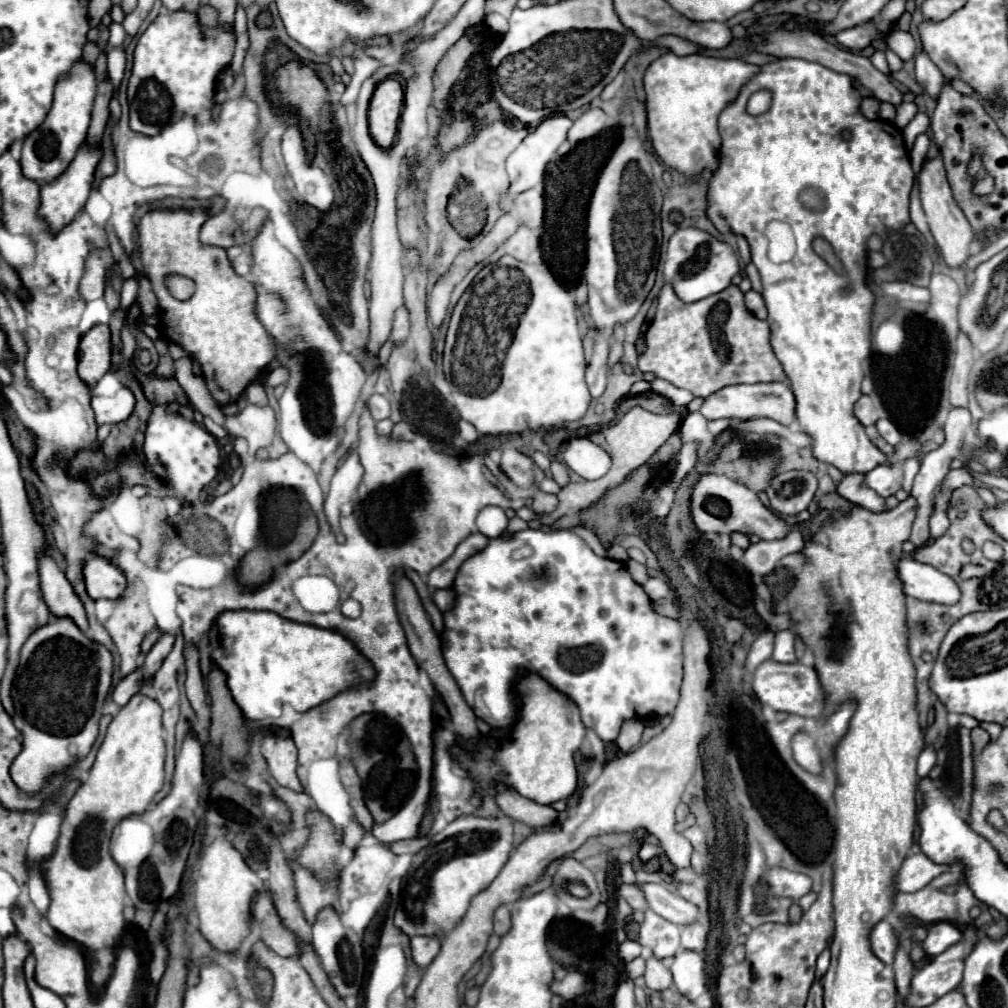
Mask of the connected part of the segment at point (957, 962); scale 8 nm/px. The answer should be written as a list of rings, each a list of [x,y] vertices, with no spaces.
[[[968,927],[964,931],[964,939],[958,945],[952,945],[942,955],[934,957],[928,965],[924,965],[912,979],[912,993],[906,999],[908,1007],[926,1007],[946,993],[954,991],[962,981],[964,961],[974,949],[974,941],[978,931]]]

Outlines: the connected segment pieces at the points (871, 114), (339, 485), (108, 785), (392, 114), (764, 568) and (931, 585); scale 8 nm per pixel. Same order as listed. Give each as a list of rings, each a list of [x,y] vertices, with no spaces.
[[[866,97],[860,105],[862,115],[866,115],[868,119],[878,119],[878,111],[880,111],[880,101],[876,97]]]
[[[348,455],[346,461],[338,467],[336,477],[332,479],[330,493],[324,501],[324,515],[328,519],[328,525],[332,531],[338,529],[340,521],[340,507],[344,501],[350,501],[350,497],[356,491],[356,485],[362,479],[362,465],[356,455]]]
[[[136,693],[112,719],[88,781],[66,807],[58,847],[54,855],[42,863],[52,899],[46,919],[58,933],[88,949],[92,959],[90,983],[94,991],[108,983],[114,969],[116,945],[126,927],[122,913],[126,899],[124,873],[108,853],[110,835],[118,821],[130,815],[142,815],[162,789],[164,755],[162,707],[156,699]]]
[[[396,79],[382,81],[372,95],[368,109],[368,127],[376,145],[384,149],[388,149],[394,141],[402,99],[404,93]]]
[[[792,531],[780,541],[758,541],[750,545],[740,559],[740,565],[752,575],[768,575],[784,555],[798,553],[802,551],[802,547],[802,535],[798,531]]]
[[[902,559],[898,573],[904,583],[904,593],[920,601],[954,605],[962,597],[958,583],[950,575],[926,563],[918,563],[916,559]]]

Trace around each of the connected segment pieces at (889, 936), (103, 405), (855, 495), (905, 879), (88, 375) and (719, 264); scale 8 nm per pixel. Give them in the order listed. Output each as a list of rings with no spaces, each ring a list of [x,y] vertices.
[[[880,921],[870,933],[870,941],[872,941],[872,951],[886,965],[892,965],[894,963],[894,953],[898,949],[898,937],[894,933],[894,927],[888,921]]]
[[[120,389],[114,397],[92,397],[92,409],[94,409],[94,417],[96,417],[96,425],[116,425],[120,421],[126,421],[132,413],[134,407],[134,395],[128,389]]]
[[[844,473],[842,479],[836,483],[836,491],[844,499],[848,499],[872,513],[888,511],[886,499],[882,499],[880,495],[874,495],[874,491],[870,491],[870,487],[864,485],[862,473]]]
[[[924,853],[908,855],[896,875],[896,889],[906,891],[906,893],[918,891],[944,871],[960,871],[960,865],[954,865],[954,867],[938,865],[938,863],[930,861]]]
[[[96,325],[80,341],[78,377],[88,389],[94,389],[98,379],[108,373],[110,367],[110,329],[108,325]]]
[[[688,227],[688,229],[676,231],[670,237],[668,251],[666,251],[666,263],[664,263],[664,279],[668,285],[674,287],[676,295],[682,301],[694,303],[708,295],[724,291],[738,271],[740,271],[740,265],[730,245],[718,241],[710,233]]]

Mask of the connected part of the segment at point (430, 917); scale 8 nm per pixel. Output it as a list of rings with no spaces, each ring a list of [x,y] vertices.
[[[462,815],[454,819],[444,831],[436,833],[432,845],[422,849],[418,855],[426,855],[420,865],[414,865],[400,883],[400,907],[394,915],[394,927],[408,937],[444,937],[448,935],[466,915],[470,899],[488,887],[512,853],[514,847],[514,819],[508,815],[498,817],[476,817]]]

